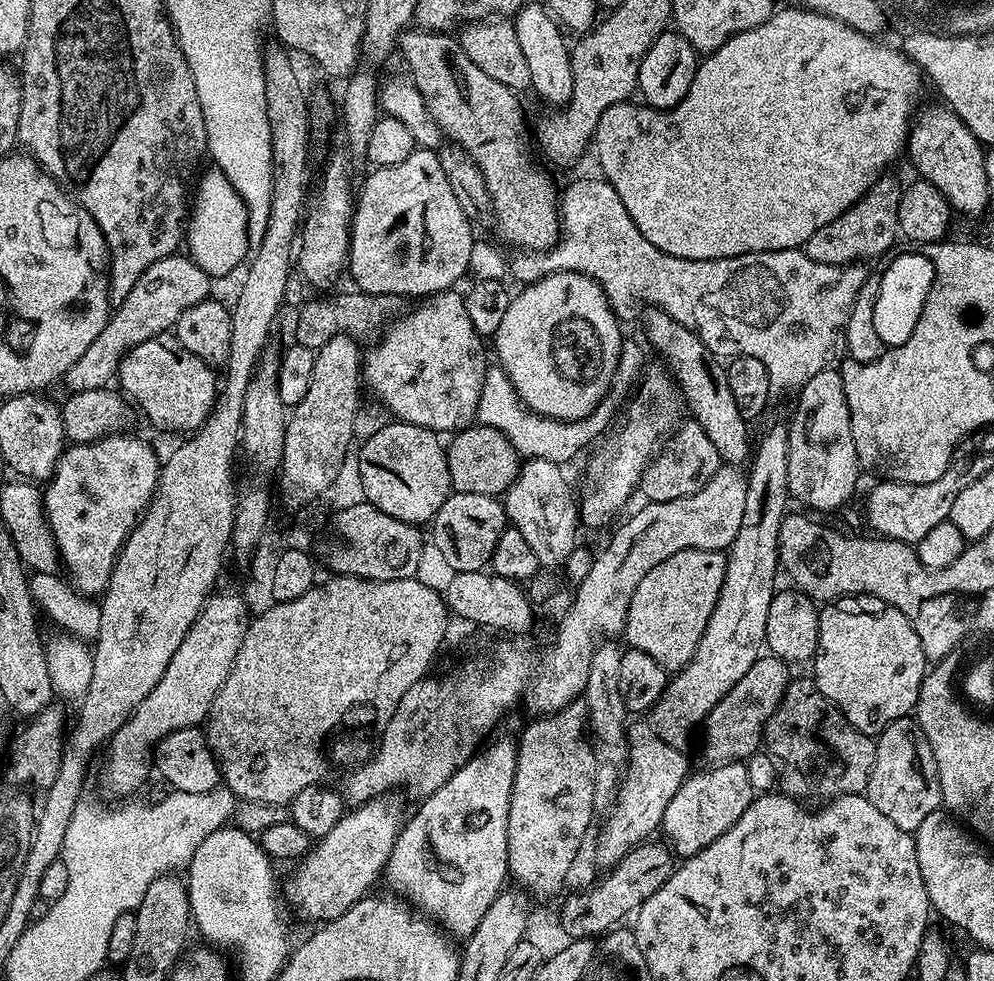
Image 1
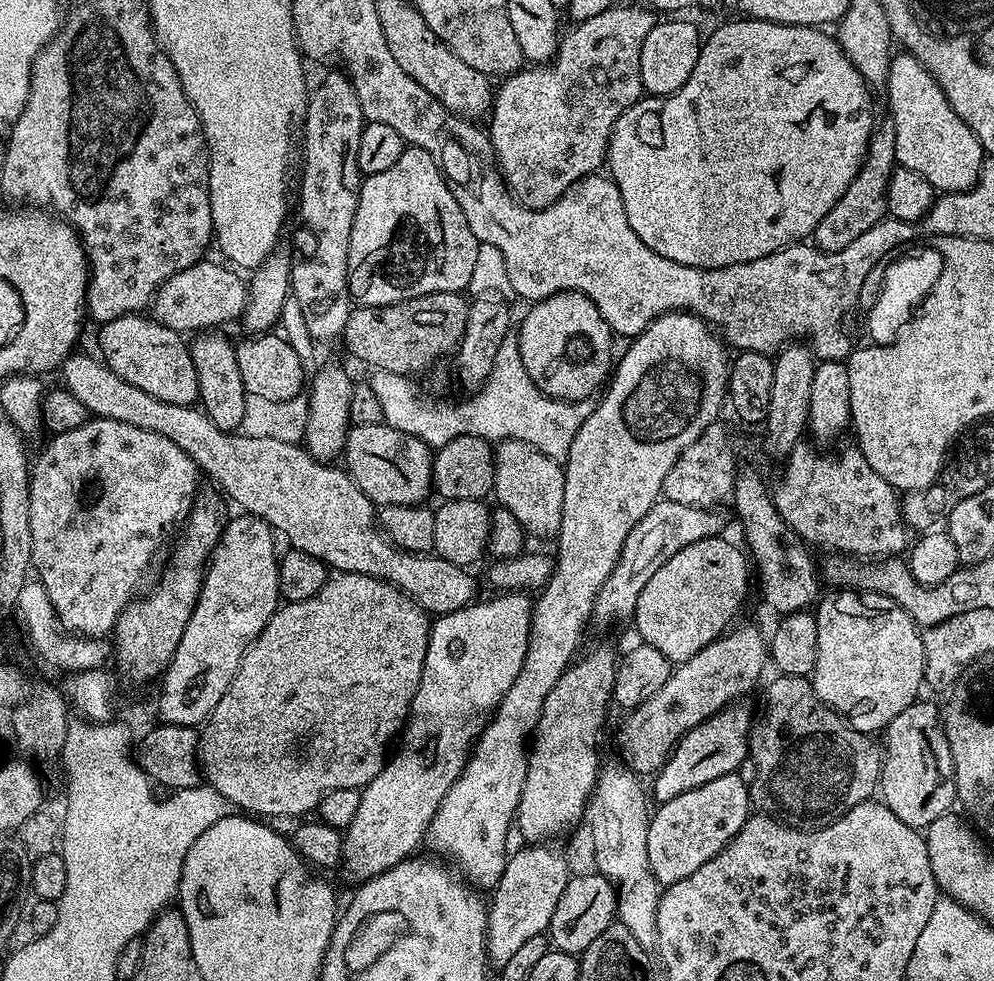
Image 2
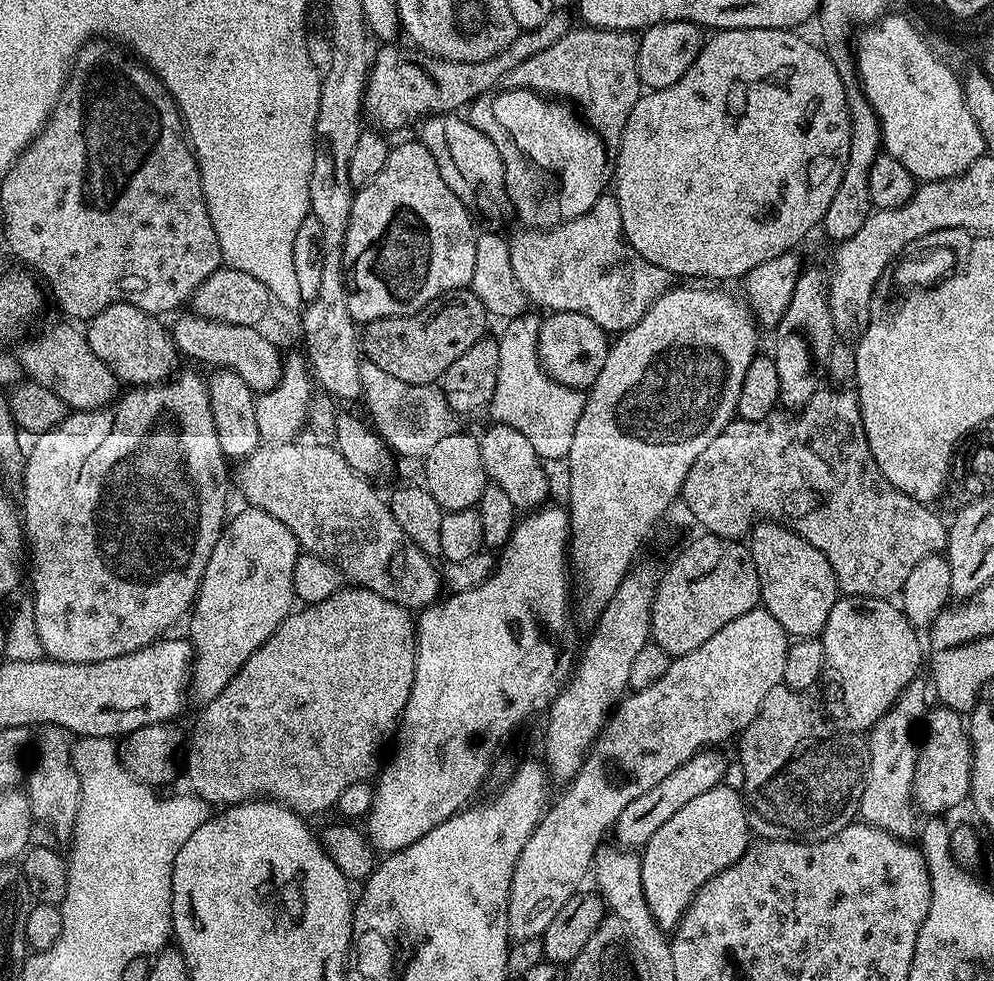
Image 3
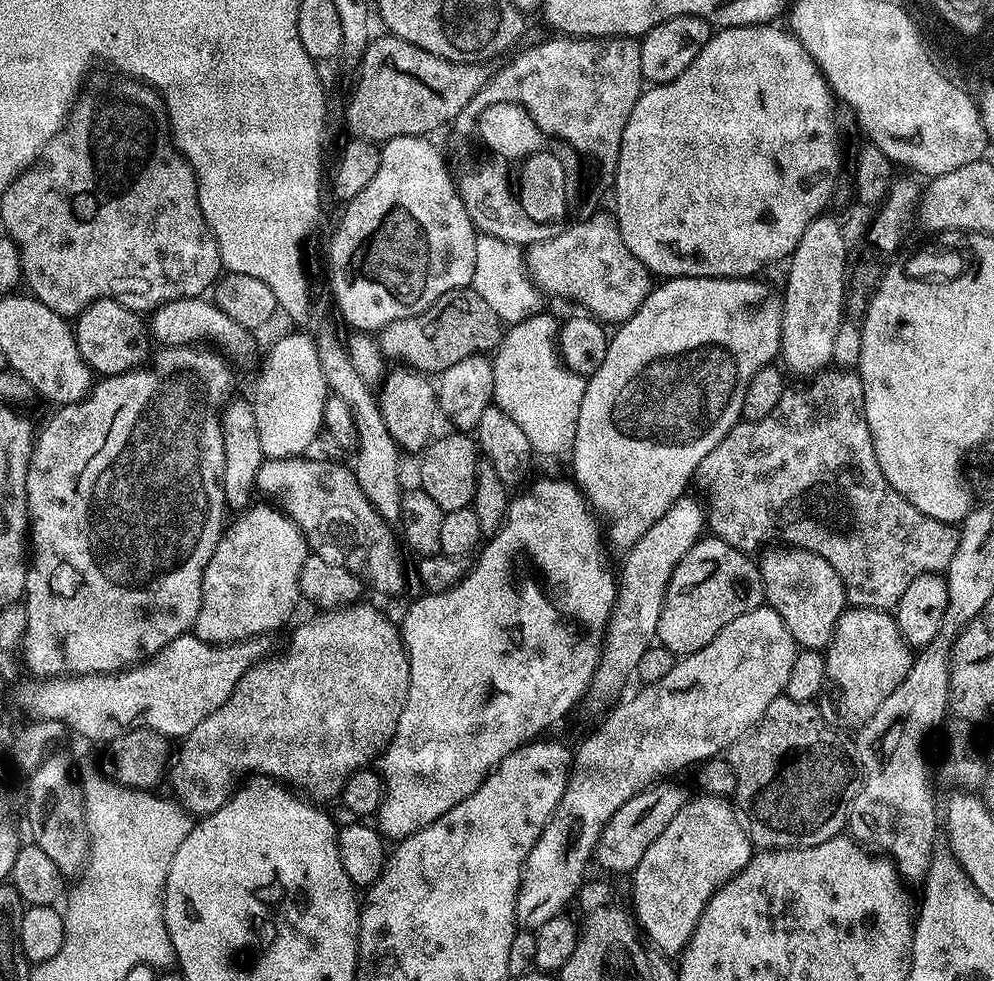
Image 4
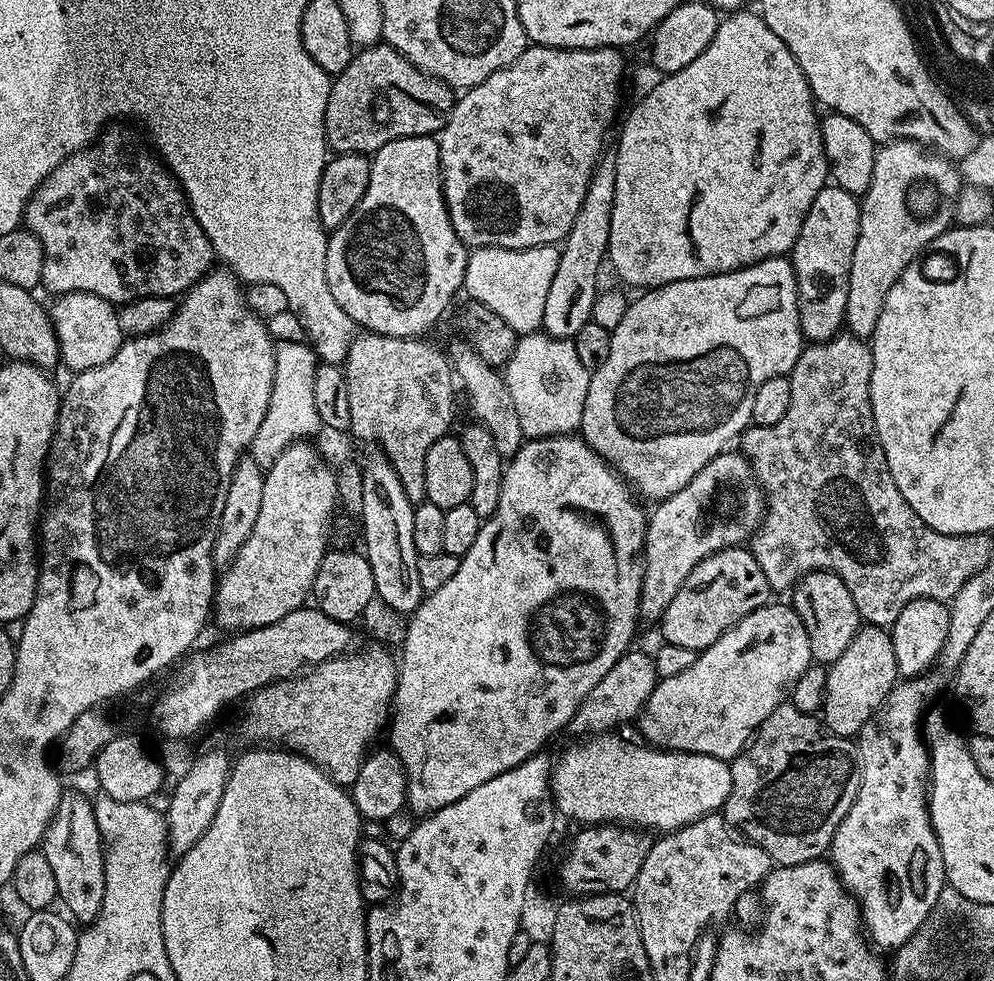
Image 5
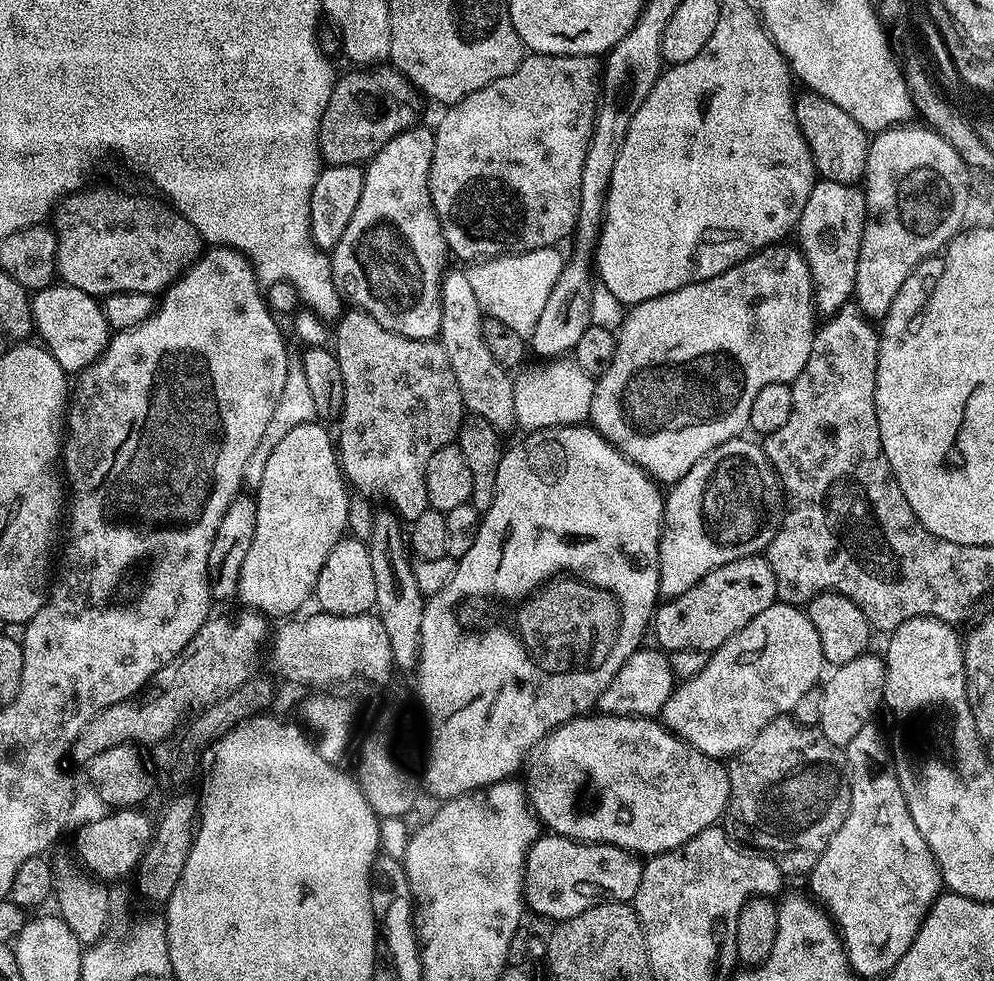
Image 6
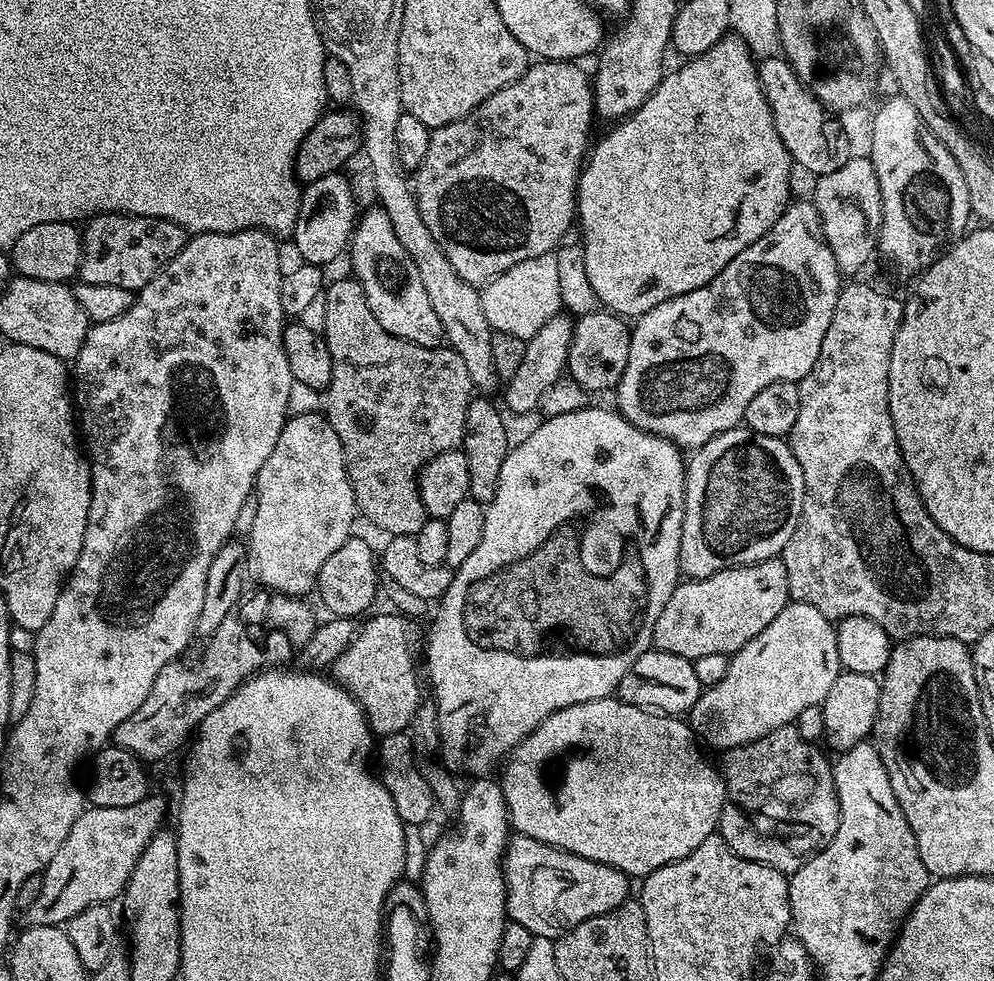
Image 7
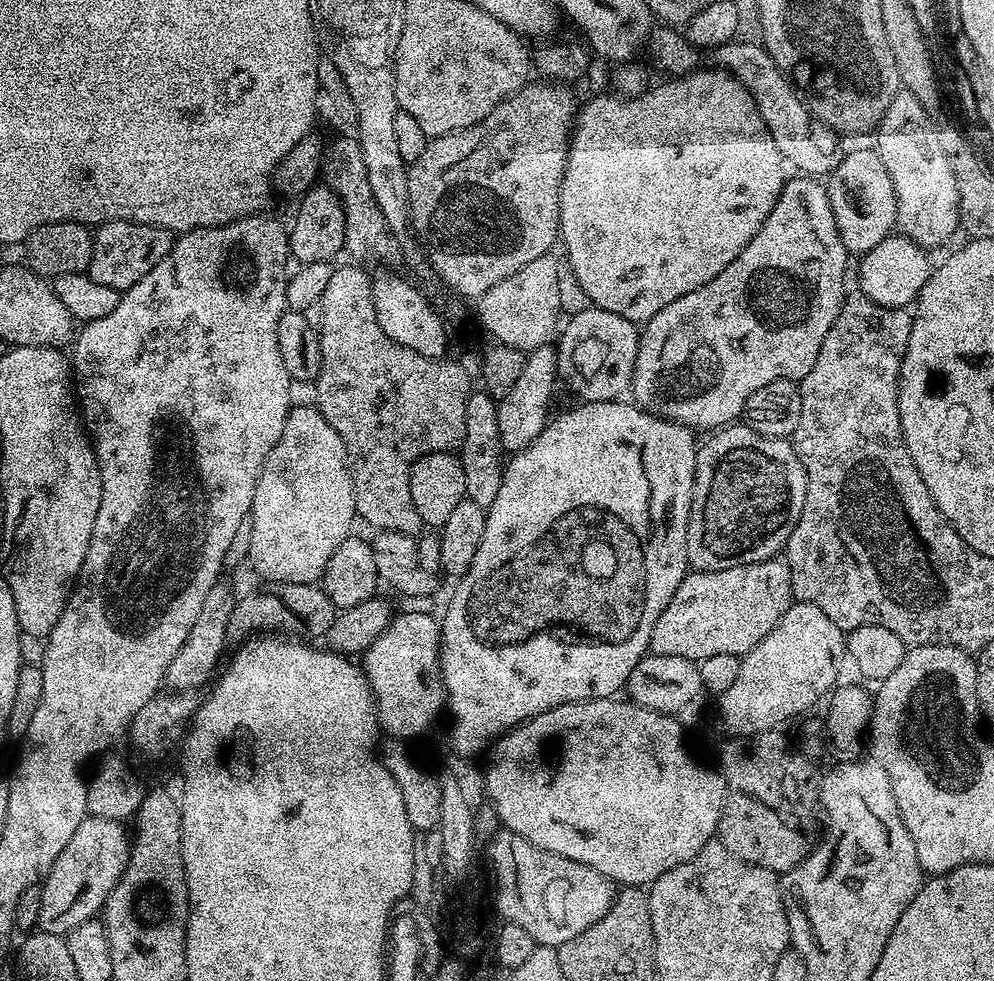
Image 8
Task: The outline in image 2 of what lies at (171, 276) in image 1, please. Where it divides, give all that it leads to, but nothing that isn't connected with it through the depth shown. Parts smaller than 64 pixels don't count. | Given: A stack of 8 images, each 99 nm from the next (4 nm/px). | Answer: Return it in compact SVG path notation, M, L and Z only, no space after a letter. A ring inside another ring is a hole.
M205 258L174 274L165 284L160 285L150 305L151 319L181 334L214 330L224 326L220 324L228 324L231 320L239 321L244 314L248 285L243 279L240 281L239 271L220 264L215 264L211 258Z

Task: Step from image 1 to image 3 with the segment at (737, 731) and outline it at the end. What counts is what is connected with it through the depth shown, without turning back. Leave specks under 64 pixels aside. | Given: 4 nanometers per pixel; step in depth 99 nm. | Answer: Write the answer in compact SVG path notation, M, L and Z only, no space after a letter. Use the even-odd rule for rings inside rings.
M716 746L703 748L686 762L682 762L682 766L678 766L678 770L666 774L666 778L662 778L662 782L658 782L658 786L646 790L646 794L638 794L638 798L634 798L634 802L627 804L615 822L615 843L625 850L643 849L644 845L650 842L650 838L654 838L654 830L658 830L658 826L670 822L670 818L674 818L674 814L678 810L682 810L682 806L686 806L686 802L698 798L698 794L706 794L706 790L715 788L717 784L721 783L730 760L720 751L721 749Z

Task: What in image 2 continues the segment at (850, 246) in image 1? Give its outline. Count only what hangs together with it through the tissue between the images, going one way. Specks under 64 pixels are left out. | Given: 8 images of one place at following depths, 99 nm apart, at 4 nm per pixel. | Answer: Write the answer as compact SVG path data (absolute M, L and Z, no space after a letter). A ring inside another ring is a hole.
M884 122L881 128L880 125L873 127L868 152L854 182L850 182L850 186L846 186L846 194L834 202L834 210L830 210L830 214L818 222L814 233L815 247L824 252L841 252L850 246L850 242L854 242L854 238L866 234L870 226L885 219L888 216L888 183L897 166L894 130L891 123Z

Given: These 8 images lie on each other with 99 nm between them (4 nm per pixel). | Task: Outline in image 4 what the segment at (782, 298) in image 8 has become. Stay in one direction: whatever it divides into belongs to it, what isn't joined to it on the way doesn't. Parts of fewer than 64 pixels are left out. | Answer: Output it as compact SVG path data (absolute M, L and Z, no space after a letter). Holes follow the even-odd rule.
M674 276L657 283L648 293L646 302L638 306L638 310L619 325L611 333L606 358L602 358L602 366L594 370L592 376L587 377L584 393L582 394L582 410L578 410L578 434L574 438L574 446L570 453L572 466L576 470L577 483L587 494L588 498L600 506L604 514L603 519L609 520L612 525L607 525L606 532L616 544L630 546L670 510L670 506L680 496L689 491L688 483L700 471L702 458L726 438L726 434L735 424L741 423L746 402L746 386L750 386L750 378L758 374L758 370L769 367L772 360L781 355L780 343L782 342L782 316L784 314L784 301L781 293L776 292L768 284L763 284L760 278L745 278L742 280L723 280L722 278L706 278L705 276Z

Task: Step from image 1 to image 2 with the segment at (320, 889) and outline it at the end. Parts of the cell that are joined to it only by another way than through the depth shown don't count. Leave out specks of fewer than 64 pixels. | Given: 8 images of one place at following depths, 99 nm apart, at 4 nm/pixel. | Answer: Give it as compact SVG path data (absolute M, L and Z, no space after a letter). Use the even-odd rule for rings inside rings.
M505 592L496 594L493 600L477 599L462 610L447 612L431 621L422 678L412 699L410 715L402 729L404 745L397 750L396 757L394 752L383 770L360 792L358 814L354 814L354 822L350 822L343 833L342 868L356 882L366 881L395 864L401 864L422 844L438 806L444 801L450 786L454 786L454 782L462 774L480 733L484 731L506 690L514 686L514 680L522 670L530 638L533 605L531 595Z

